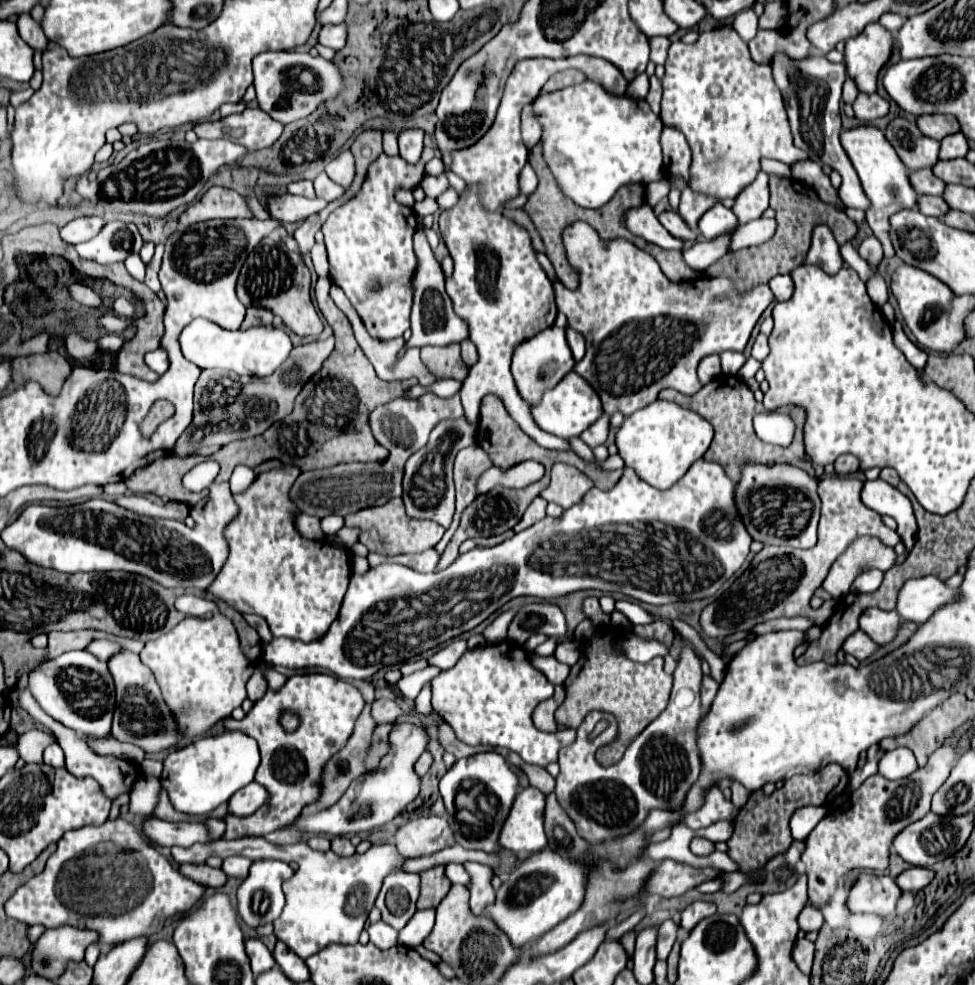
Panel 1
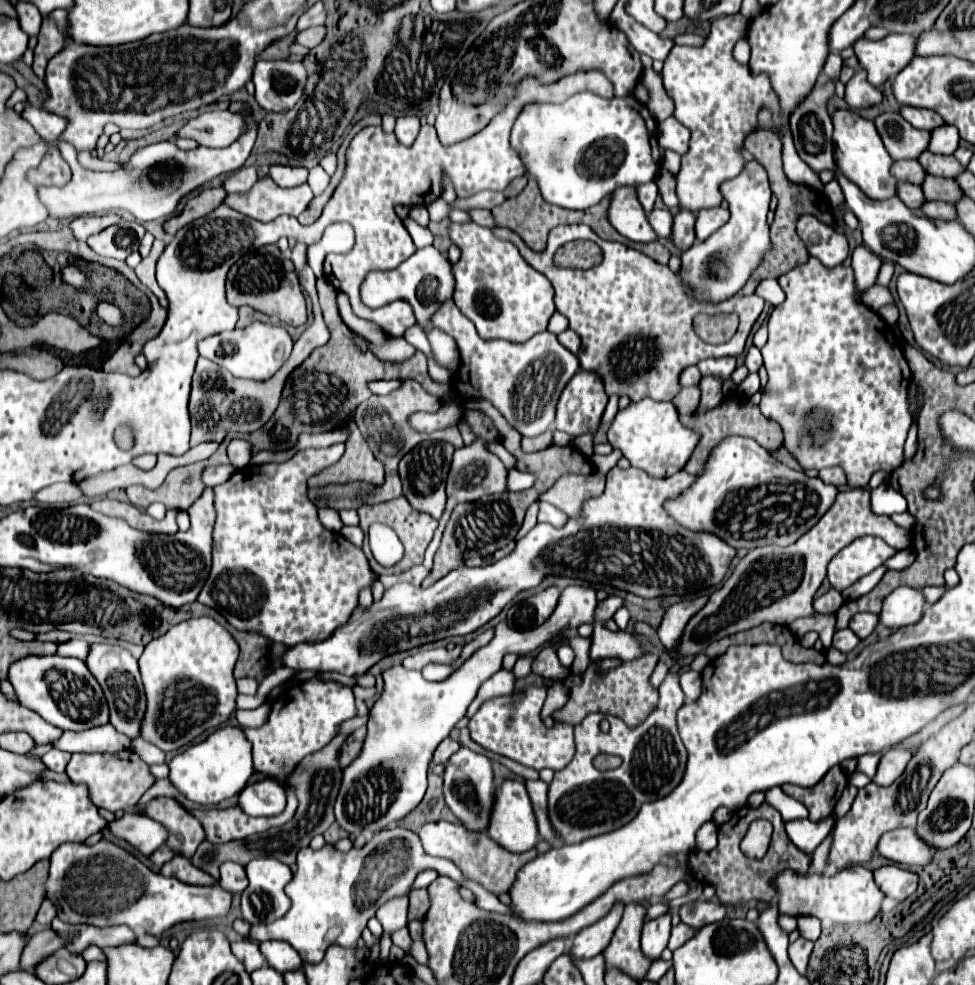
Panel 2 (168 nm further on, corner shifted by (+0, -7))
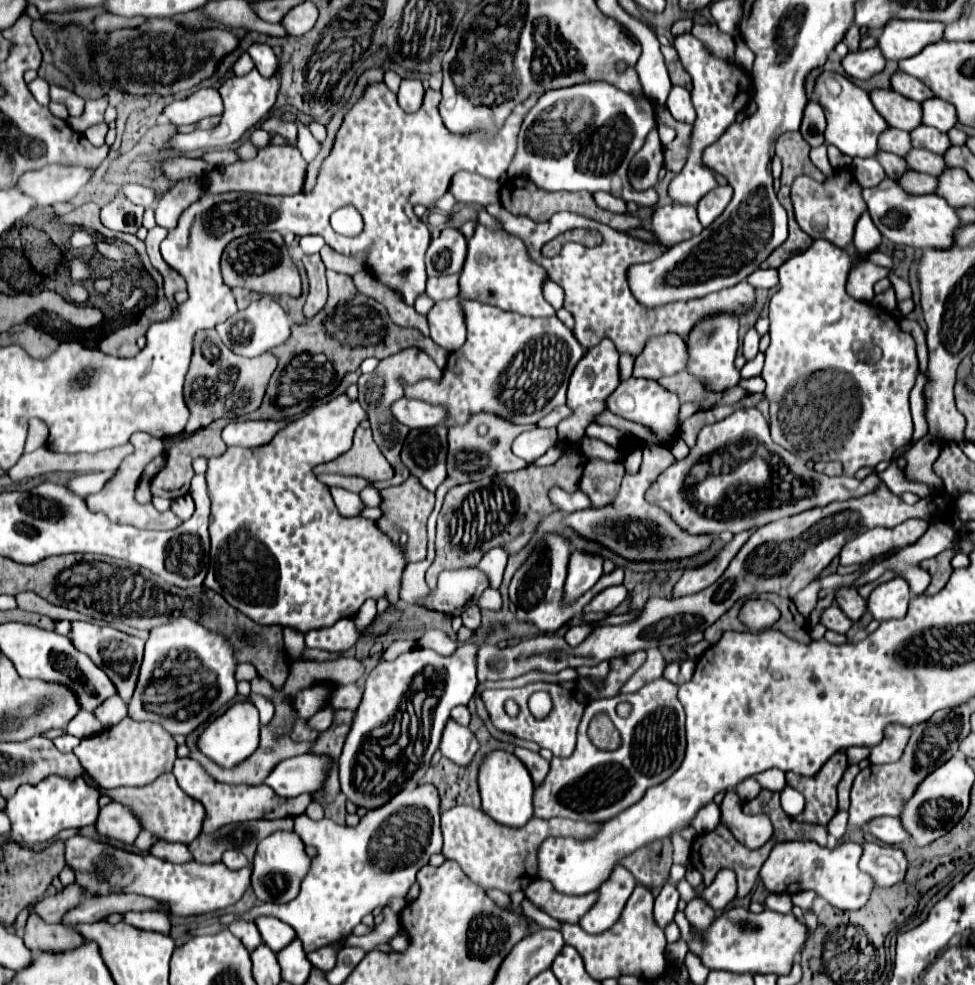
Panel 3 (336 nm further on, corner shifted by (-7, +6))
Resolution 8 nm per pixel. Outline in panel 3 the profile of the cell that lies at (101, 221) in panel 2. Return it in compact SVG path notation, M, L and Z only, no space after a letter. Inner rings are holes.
M128 183L128 185L124 185L124 193L130 201L134 201L136 205L142 205L142 207L152 207L156 201L156 191L146 185Z

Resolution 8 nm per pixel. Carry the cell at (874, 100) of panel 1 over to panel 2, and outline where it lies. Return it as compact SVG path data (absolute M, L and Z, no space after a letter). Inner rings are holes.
M857 72L849 84L845 86L845 102L851 110L863 110L879 104L883 100L883 94L879 88L873 88L865 80L865 72Z

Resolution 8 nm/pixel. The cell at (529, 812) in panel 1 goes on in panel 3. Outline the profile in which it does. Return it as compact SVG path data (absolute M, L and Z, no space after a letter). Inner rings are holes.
M496 749L490 751L478 769L478 787L482 797L482 811L490 815L494 821L508 825L508 827L522 827L532 817L532 791L534 783L520 759L514 753Z

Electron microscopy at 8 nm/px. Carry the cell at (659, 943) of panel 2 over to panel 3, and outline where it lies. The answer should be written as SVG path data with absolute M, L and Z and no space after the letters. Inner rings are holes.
M666 883L660 891L660 895L656 897L656 905L654 905L654 917L660 927L666 927L674 919L678 901L680 901L680 895L678 895L676 887L672 883Z

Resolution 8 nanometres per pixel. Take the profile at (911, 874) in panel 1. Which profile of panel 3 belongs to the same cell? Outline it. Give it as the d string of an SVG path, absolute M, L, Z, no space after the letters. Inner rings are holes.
M862 843L862 849L860 869L872 877L874 885L892 887L904 879L908 861L900 849L878 843Z

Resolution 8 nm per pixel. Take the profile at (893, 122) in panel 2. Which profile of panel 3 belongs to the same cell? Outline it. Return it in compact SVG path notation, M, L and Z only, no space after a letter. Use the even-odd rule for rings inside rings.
M874 89L870 91L870 99L876 111L886 119L890 127L898 127L904 131L912 131L922 123L920 119L920 103L892 91L892 89Z

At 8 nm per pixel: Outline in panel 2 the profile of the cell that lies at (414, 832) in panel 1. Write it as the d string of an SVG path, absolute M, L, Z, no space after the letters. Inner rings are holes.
M429 822L423 824L417 830L425 852L429 852L429 856L441 856L441 858L449 858L453 860L461 872L465 872L465 876L469 876L471 880L477 880L479 884L483 884L485 888L489 888L489 892L507 892L515 880L515 874L519 872L519 868L533 860L539 850L533 848L533 852L523 852L523 854L513 854L513 852L505 852L505 848L497 846L493 840L489 840L489 836L481 836L481 844L473 844L473 840L469 840L469 832L465 832L465 828L461 828L461 824L451 824L451 822Z

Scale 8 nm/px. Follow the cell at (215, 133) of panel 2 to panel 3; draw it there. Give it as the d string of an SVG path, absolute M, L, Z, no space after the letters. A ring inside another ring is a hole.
M198 89L186 99L176 99L162 109L162 119L172 125L188 125L210 115L222 115L222 99L218 89Z

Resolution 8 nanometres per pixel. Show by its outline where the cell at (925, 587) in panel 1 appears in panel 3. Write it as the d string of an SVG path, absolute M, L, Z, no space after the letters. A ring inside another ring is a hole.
M900 577L880 583L872 595L866 599L866 611L872 613L876 621L902 619L906 615L906 607L910 603L908 583Z

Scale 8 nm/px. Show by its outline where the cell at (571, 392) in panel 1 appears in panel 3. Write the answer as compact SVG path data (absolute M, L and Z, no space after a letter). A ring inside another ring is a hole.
M604 337L596 347L588 349L584 353L584 359L580 359L580 363L576 365L572 377L570 377L570 385L568 385L568 407L574 411L572 417L564 419L558 423L558 439L562 443L578 443L578 439L584 437L584 429L594 423L594 417L604 411L606 407L606 397L618 387L620 383L620 369L618 369L618 351L614 347L614 343Z

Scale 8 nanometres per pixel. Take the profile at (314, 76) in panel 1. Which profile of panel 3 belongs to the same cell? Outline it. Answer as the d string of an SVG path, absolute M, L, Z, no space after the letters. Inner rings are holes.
M252 43L252 45L248 47L248 53L250 53L256 69L258 69L262 75L270 77L270 75L274 75L274 73L280 69L278 57L274 55L274 51L272 51L270 45L266 45L266 43Z

